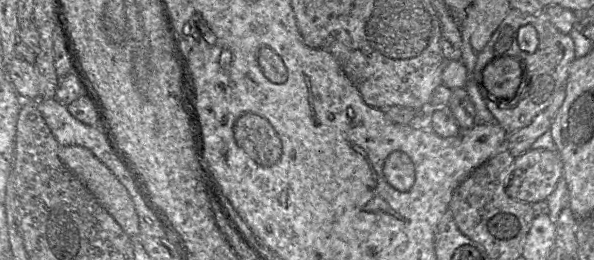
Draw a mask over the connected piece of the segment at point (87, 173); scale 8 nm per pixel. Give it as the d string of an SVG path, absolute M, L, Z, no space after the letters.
M60 146L58 156L62 163L76 175L102 207L114 218L122 230L131 238L139 237L139 219L133 201L115 175L85 147Z

